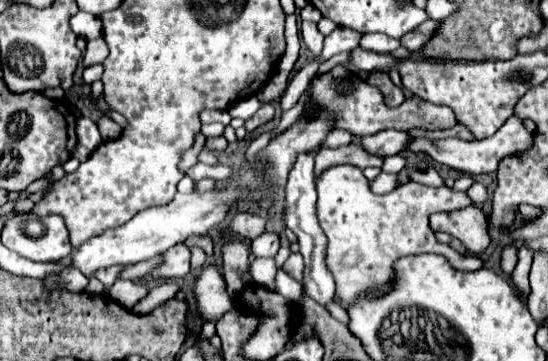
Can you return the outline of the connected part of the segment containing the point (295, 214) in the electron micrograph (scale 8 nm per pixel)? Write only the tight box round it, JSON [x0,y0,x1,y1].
[285,154,335,304]

